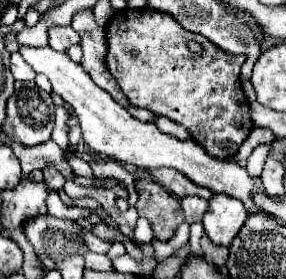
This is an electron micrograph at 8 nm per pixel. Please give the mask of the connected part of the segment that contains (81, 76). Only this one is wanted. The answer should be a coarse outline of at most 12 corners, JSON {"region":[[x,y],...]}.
{"region":[[52,48],[20,54],[76,110],[84,144],[122,164],[182,172],[250,214],[264,192],[238,162],[132,118]]}

